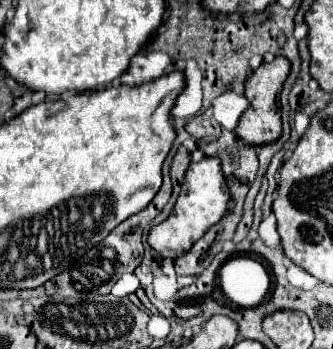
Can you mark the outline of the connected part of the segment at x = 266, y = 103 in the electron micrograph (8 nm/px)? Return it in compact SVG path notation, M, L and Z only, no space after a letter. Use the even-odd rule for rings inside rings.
M277 56L277 58L273 58L273 62L263 62L263 64L245 80L245 98L249 100L249 108L241 114L239 124L237 124L237 130L235 130L237 136L239 136L243 142L247 142L247 144L269 144L269 142L275 142L275 140L281 136L281 112L279 112L279 108L277 108L277 96L279 96L279 92L281 92L281 88L283 88L285 78L289 76L289 68L291 68L289 60L283 58L283 56Z

